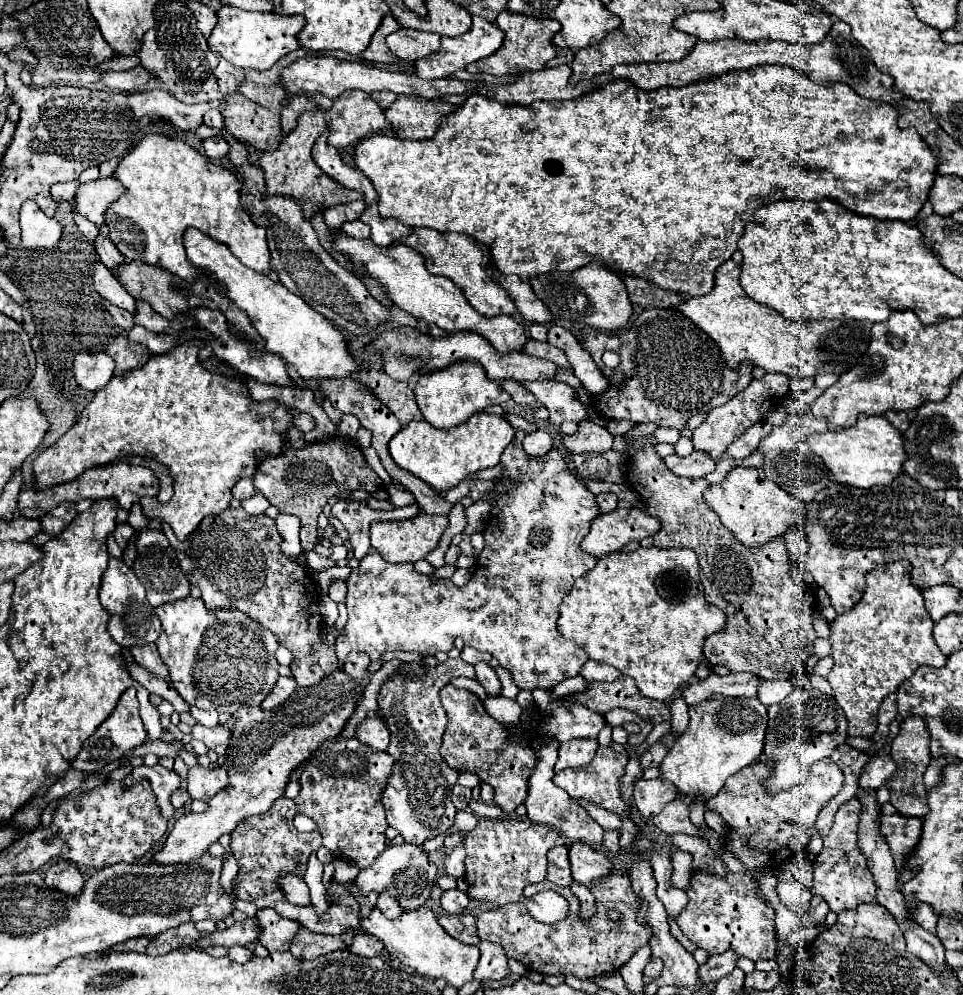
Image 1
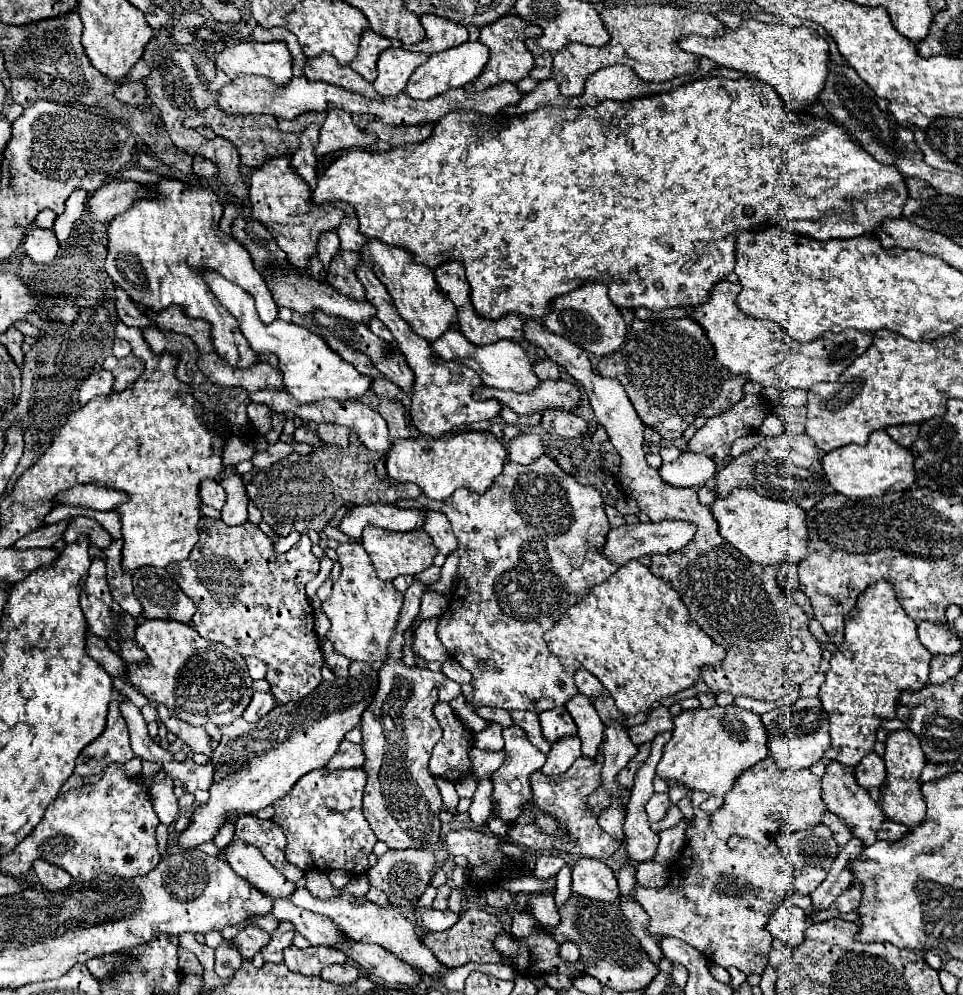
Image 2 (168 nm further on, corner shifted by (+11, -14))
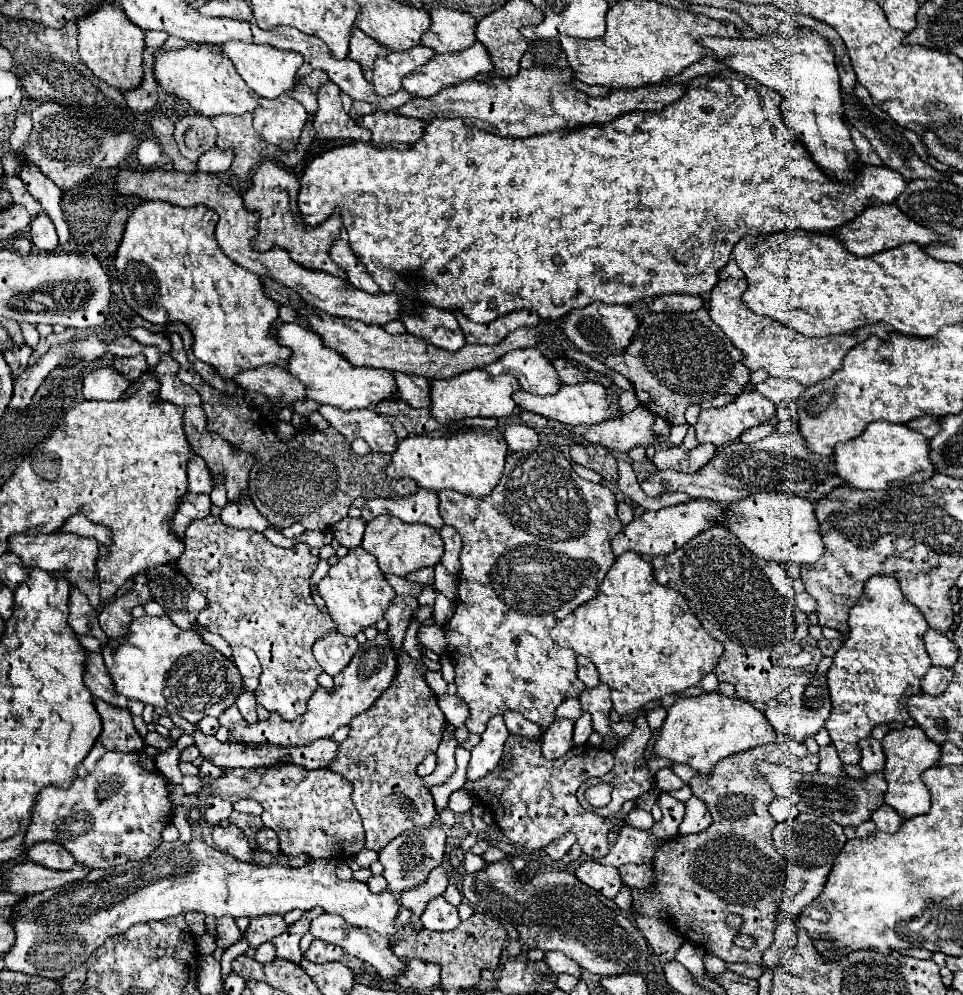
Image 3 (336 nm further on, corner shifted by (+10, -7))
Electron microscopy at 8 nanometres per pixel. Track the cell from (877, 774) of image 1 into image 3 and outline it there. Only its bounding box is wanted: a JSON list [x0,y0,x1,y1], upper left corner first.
[859,736,885,774]

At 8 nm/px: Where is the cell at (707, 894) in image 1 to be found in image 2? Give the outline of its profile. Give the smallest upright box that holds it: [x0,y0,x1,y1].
[632,755,828,975]

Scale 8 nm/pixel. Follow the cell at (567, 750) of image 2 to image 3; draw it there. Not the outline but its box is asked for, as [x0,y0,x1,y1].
[543,720,573,758]

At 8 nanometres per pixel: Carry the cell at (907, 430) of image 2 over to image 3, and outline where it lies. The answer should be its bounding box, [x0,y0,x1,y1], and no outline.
[907,416,939,438]

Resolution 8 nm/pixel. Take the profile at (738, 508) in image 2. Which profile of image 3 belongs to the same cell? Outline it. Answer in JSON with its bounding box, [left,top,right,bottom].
[725,492,823,564]

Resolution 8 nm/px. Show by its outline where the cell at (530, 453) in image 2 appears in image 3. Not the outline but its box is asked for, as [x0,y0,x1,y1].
[505,424,539,452]

